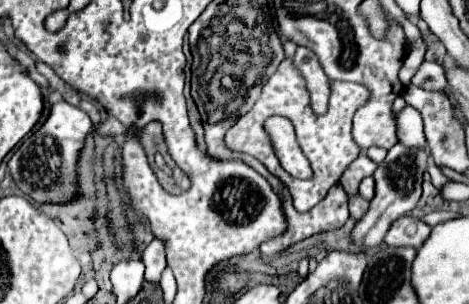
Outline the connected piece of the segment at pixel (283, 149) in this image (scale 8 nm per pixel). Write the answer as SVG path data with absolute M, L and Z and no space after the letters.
M270 117L266 121L266 131L272 139L272 145L284 169L294 177L302 177L302 179L312 177L310 163L296 143L292 123L286 117Z

